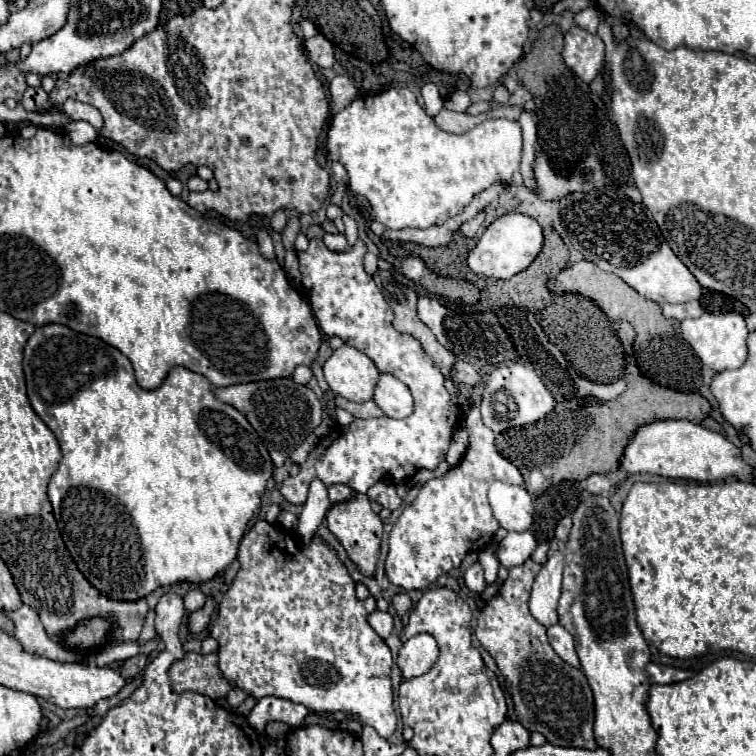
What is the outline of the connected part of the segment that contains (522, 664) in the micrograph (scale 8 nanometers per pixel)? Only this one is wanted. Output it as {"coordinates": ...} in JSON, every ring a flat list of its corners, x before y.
{"coordinates":[[527,559,523,565,509,569,509,577,503,583,503,589,497,597,493,597,485,609,481,611,479,619,477,619,477,629,475,635,481,641,481,645,485,647,485,651,495,659,503,679,505,679,505,689,513,699,515,705,515,715,517,721,525,727,525,729,537,729,547,743,551,745,559,745,559,747,581,747,581,749,597,749,595,739,593,739,593,695,591,695,591,687,583,675,581,669,575,669,571,665,567,665,549,645,547,635,545,635,545,627,533,619,533,615,529,613,529,591,531,585,539,573,541,565,533,563,531,559]]}

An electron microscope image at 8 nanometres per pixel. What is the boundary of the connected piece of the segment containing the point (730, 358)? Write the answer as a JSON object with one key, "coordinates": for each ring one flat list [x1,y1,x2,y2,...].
{"coordinates":[[705,313,697,319,683,319,681,335,693,347,693,351,697,353,701,363,715,371,737,369,747,359,747,345,745,345,747,327,745,327,745,319,739,313,719,313,719,315]]}

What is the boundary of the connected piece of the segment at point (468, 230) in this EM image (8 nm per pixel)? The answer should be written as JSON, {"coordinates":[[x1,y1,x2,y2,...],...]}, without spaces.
{"coordinates":[[485,211,477,213,477,215,475,215,471,221,467,221,467,223,463,223,463,225,461,225,461,233,463,233,465,237,473,237,473,235,477,233,477,229,481,227,483,219,485,219]]}

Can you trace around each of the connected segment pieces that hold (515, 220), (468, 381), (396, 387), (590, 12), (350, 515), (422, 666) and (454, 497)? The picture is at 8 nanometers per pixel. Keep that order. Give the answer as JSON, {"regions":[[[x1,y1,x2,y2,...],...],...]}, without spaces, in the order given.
{"regions":[[[507,213,495,219,479,237,477,245,471,249,467,263,473,273,489,277,489,279,509,279,521,271,525,271,537,253,543,247,543,233,541,225,523,213]],[[457,361,457,393,461,391,461,385,473,387,477,383,481,383,481,373,467,361]],[[389,373,379,375,373,401,385,415,395,419,403,419,413,413,413,397,409,393,409,387]],[[587,7,587,9,581,9,579,13,575,13,573,17,575,25,589,31,589,33,595,33,597,31,597,25,599,25,599,11,595,7]],[[357,495,355,499,333,505,327,513,327,527,337,537,337,541,343,545,343,549,347,551,347,557,355,563,355,567,365,577,375,577,377,561,379,561,379,553,381,553,379,543,383,537,383,523,381,523,379,515,373,513,367,495]],[[419,633,411,637,397,655,397,667,401,669,401,679,407,681,411,677,419,677,435,665,439,657,437,641,429,633]],[[477,407,467,411,465,423,471,431,469,449,461,457,459,465,453,467,445,477,431,479,419,489,417,499,411,507,405,507,401,517,391,529,389,535,389,555,385,561,385,573,391,583,401,589,425,589,435,579,453,567,459,567,463,557,473,549,485,549,499,523,493,517,491,505,487,501,487,489,493,481,503,481,509,485,523,485,523,477,515,465,503,459,493,441,495,435,489,427,483,425,481,413]]]}

